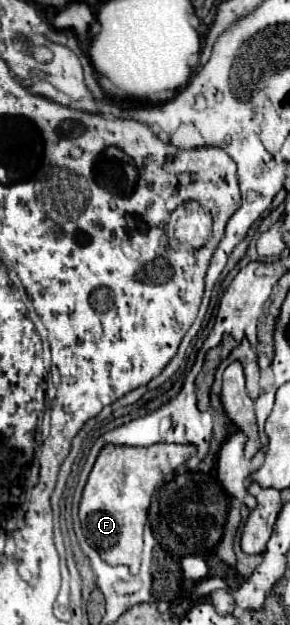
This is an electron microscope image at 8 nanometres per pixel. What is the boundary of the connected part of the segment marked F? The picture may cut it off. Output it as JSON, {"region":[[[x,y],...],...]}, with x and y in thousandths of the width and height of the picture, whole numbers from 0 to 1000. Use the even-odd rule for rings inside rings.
{"region":[[[359,710],[290,778],[269,826],[303,870],[338,880],[366,902],[428,902],[455,918],[476,915],[490,896],[490,845],[517,797],[566,774],[566,762],[669,726],[669,710],[524,710],[510,717]]]}

